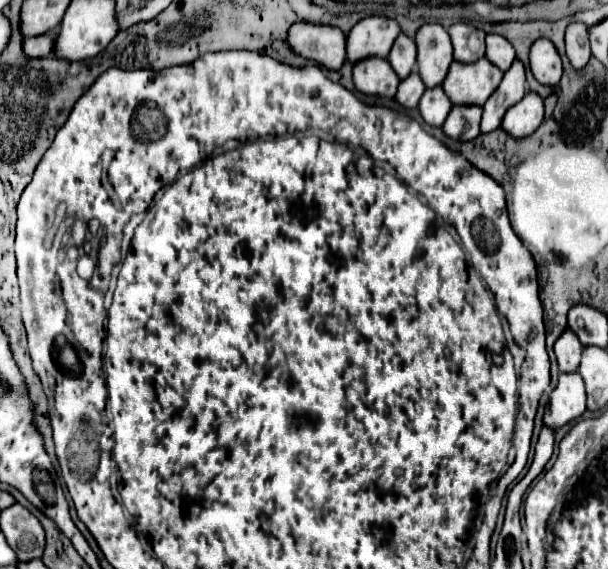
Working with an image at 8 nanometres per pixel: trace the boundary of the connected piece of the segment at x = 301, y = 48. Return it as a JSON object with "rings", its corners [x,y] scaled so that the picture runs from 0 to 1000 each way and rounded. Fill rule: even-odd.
{"rings":[[[487,39],[474,53],[474,77],[477,77],[484,95],[490,95],[490,98],[497,98],[503,105],[516,105],[516,109],[536,116],[539,123],[556,123],[569,105],[569,63],[563,60],[559,49]]]}

